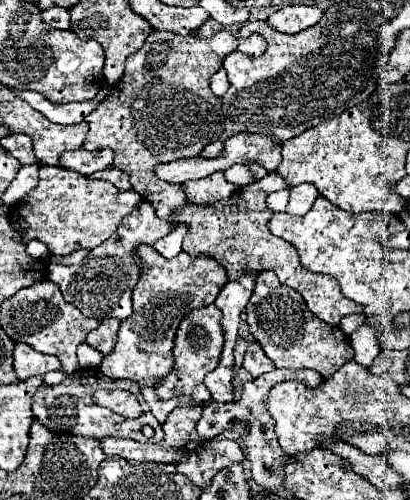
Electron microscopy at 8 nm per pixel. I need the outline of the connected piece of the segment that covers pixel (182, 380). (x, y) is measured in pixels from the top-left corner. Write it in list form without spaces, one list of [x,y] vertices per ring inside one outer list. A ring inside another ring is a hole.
[[[216,304],[196,308],[182,318],[176,338],[174,338],[174,348],[172,348],[174,368],[170,370],[170,374],[166,374],[162,380],[158,380],[154,386],[160,400],[170,400],[176,396],[190,396],[198,404],[206,404],[212,400],[210,390],[204,386],[204,376],[218,366],[218,360],[222,354],[224,336],[222,336],[220,320],[222,320],[222,312],[218,312]]]

